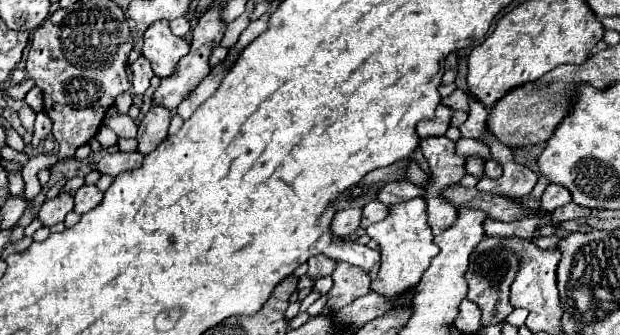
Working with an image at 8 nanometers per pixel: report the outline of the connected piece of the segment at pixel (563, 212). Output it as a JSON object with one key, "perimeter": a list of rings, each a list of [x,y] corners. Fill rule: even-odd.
{"perimeter":[[[574,202],[566,204],[566,206],[560,206],[552,212],[552,218],[562,222],[562,220],[574,220],[574,218],[580,218],[580,216],[588,216],[588,210],[590,208],[584,208],[584,206],[578,206]]]}

